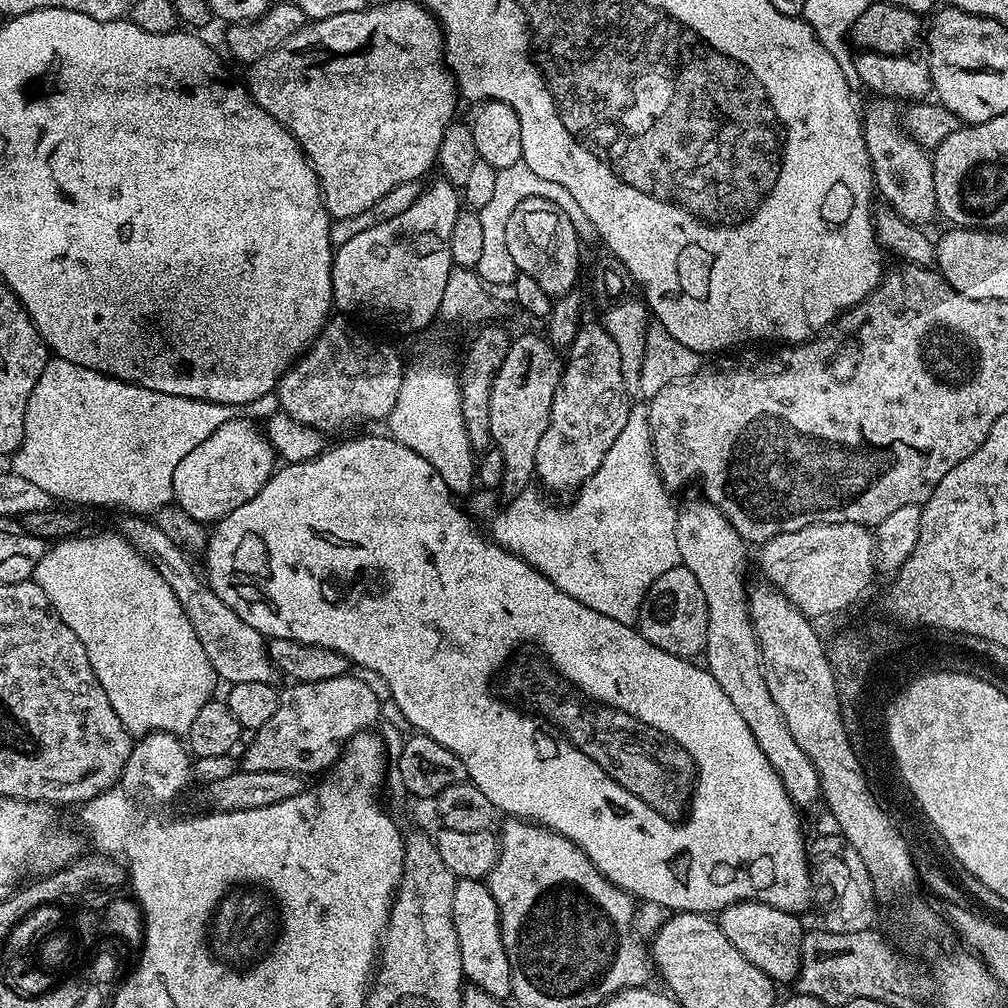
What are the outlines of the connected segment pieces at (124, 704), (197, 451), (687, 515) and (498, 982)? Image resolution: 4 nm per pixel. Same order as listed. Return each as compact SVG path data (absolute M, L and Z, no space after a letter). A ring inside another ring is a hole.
M115 531L100 532L97 536L84 535L77 534L71 538L61 538L45 551L44 557L36 567L34 577L36 585L55 606L56 615L60 620L66 622L66 626L70 626L74 634L78 634L78 642L86 646L86 658L90 658L90 666L102 690L106 690L106 698L110 698L110 706L114 706L114 714L122 718L122 726L126 726L126 730L136 738L146 736L150 732L171 732L177 738L183 737L190 730L190 722L194 722L198 710L202 710L202 706L206 706L206 702L213 699L215 692L212 691L215 690L216 684L218 685L214 666L210 666L210 658L206 658L206 650L202 650L202 642L198 642L198 634L194 634L194 626L190 626L190 618L186 618L186 610L178 606L178 598L174 598L174 590L166 586L166 578L158 574L156 567L145 556L138 554L138 550L134 550L134 546L130 546L130 542Z
M233 418L218 426L218 430L214 430L206 442L194 446L194 450L190 450L190 454L186 454L186 458L182 458L174 469L172 499L198 524L211 525L230 514L230 510L238 510L242 502L250 502L250 498L254 498L254 494L266 486L277 467L276 449L268 441L267 435L261 429L259 432L251 424L251 419L248 420Z
M706 499L688 500L679 505L676 514L676 537L678 538L678 554L680 564L698 578L698 586L702 586L702 595L706 598L706 646L702 656L706 667L722 686L726 698L734 702L734 710L742 714L742 722L750 726L750 732L762 746L762 754L774 766L782 786L792 803L797 806L812 804L821 799L820 779L814 770L814 762L806 758L802 746L794 742L794 734L790 734L790 726L786 726L786 718L782 718L782 710L774 706L774 698L770 698L770 690L766 686L764 667L760 661L758 638L754 634L754 626L748 609L749 585L744 585L744 575L748 572L749 545L730 526L730 522Z
M457 879L452 921L458 934L458 950L462 954L465 981L473 988L481 988L486 990L486 994L494 994L494 998L507 1001L512 994L512 967L506 946L502 946L498 906L484 880Z

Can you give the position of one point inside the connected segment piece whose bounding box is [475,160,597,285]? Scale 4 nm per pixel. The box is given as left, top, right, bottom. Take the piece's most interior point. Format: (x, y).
(515, 183)

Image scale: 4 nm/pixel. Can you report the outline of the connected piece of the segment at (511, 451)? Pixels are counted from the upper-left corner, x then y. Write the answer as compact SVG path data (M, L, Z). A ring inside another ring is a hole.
M527 332L509 343L506 358L502 358L502 366L494 378L494 386L490 390L488 434L504 459L502 492L505 492L505 497L511 498L533 483L538 438L542 438L546 430L550 406L560 384L562 360L556 356L559 356L557 349L543 335Z

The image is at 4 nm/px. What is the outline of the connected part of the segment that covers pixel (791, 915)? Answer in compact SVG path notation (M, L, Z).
M760 900L734 902L723 908L718 914L718 923L722 934L726 934L726 939L738 949L738 954L742 954L742 958L754 962L754 966L758 966L758 970L762 970L780 986L783 984L791 985L799 974L800 955L806 933L805 926L800 925L800 920L801 917L797 913L778 910L774 906L766 906Z

